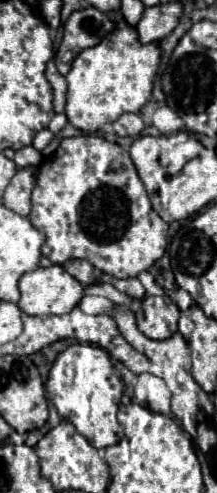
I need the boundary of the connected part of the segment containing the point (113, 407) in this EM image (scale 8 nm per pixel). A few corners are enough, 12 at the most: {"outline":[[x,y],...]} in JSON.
{"outline":[[61,351],[45,382],[57,413],[97,449],[123,437],[125,385],[109,353]]}

